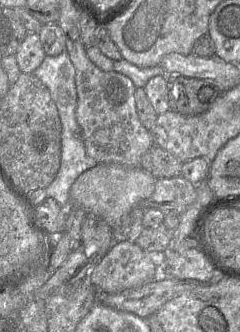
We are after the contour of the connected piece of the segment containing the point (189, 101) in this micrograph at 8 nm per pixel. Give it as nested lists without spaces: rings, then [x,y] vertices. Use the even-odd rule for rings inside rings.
[[[169,75],[167,90],[169,109],[183,116],[205,113],[222,93],[211,80],[183,75]]]

